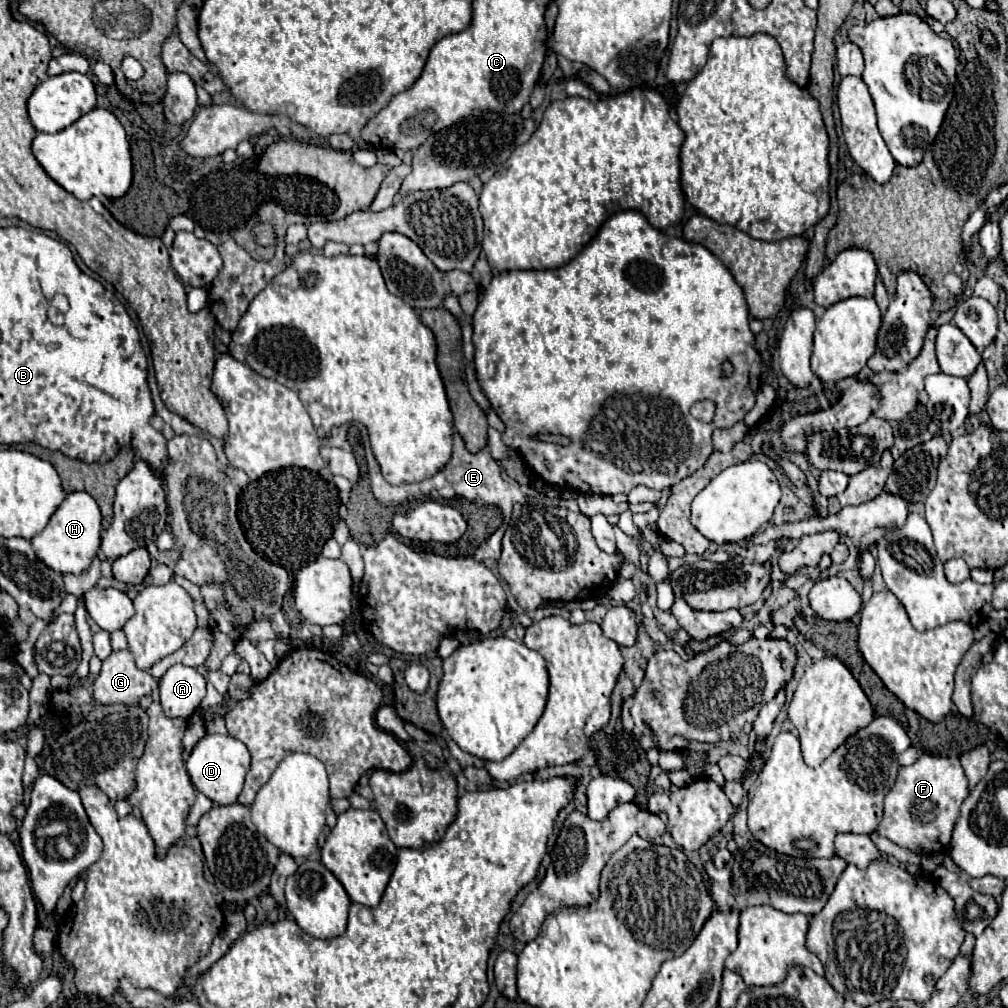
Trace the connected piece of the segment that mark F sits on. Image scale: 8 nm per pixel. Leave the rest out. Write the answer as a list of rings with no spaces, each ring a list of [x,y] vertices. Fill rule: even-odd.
[[[922,754],[912,766],[900,768],[894,786],[886,794],[884,816],[876,832],[900,848],[908,848],[920,856],[944,852],[950,844],[960,804],[968,792],[968,778],[956,756]]]

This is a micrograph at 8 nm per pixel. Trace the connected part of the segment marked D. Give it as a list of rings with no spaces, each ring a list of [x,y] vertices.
[[[206,734],[190,752],[190,756],[184,762],[186,772],[190,776],[192,786],[202,792],[206,798],[210,798],[216,804],[234,804],[242,784],[244,776],[250,766],[250,752],[248,748],[232,738],[232,736],[222,736],[222,734]]]

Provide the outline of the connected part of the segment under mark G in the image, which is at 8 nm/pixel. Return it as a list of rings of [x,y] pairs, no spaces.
[[[118,650],[102,662],[102,670],[94,680],[92,696],[96,704],[132,706],[152,692],[154,682],[156,680],[148,672],[134,664],[130,650]]]

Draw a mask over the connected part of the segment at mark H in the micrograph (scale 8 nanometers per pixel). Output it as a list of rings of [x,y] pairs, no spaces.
[[[72,492],[64,498],[64,502],[58,506],[58,510],[52,514],[48,526],[38,532],[32,538],[32,548],[36,556],[52,570],[56,572],[70,572],[70,574],[80,574],[90,566],[94,560],[98,546],[100,546],[100,508],[96,500],[88,492]]]

